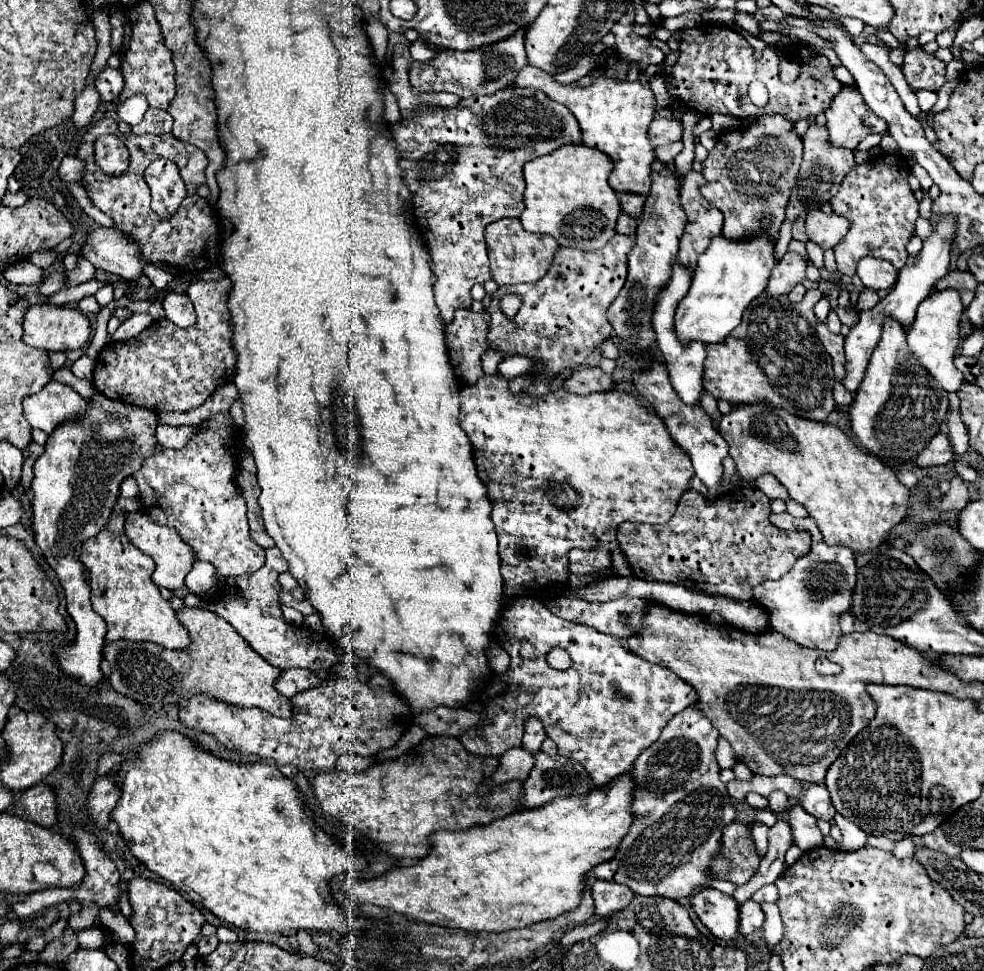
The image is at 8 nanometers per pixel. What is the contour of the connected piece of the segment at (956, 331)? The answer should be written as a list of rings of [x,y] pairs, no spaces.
[[[954,288],[936,290],[926,300],[922,300],[922,304],[918,306],[914,324],[908,330],[910,350],[920,360],[920,364],[930,372],[930,376],[942,384],[942,388],[946,392],[958,392],[958,388],[962,388],[962,384],[964,384],[962,372],[954,366],[956,346],[960,340],[962,312],[964,312],[964,306],[962,306],[958,290],[954,290]]]

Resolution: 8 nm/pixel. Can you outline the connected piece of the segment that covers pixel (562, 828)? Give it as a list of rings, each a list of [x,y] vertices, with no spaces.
[[[624,772],[610,780],[610,784],[590,790],[586,796],[558,798],[466,832],[434,832],[432,850],[420,864],[392,870],[374,880],[346,880],[346,890],[362,904],[390,908],[428,924],[470,932],[502,932],[550,920],[578,908],[590,870],[616,856],[622,836],[626,836],[634,822],[634,810],[630,808],[634,788],[634,774]]]

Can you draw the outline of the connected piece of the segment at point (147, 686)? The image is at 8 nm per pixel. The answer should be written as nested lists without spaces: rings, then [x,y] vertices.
[[[188,606],[178,610],[176,616],[190,632],[192,644],[188,650],[166,650],[150,642],[124,640],[106,646],[110,684],[116,692],[144,706],[180,704],[182,700],[188,700],[196,694],[208,694],[236,706],[258,706],[280,718],[292,716],[290,700],[274,688],[282,670],[274,668],[262,656],[258,656],[224,618],[208,610]]]

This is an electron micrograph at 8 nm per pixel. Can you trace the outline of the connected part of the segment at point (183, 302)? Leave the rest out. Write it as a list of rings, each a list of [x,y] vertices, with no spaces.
[[[174,292],[164,294],[162,308],[164,308],[166,320],[176,324],[178,328],[188,328],[196,320],[194,306],[190,304],[190,298],[186,294],[174,294]]]

